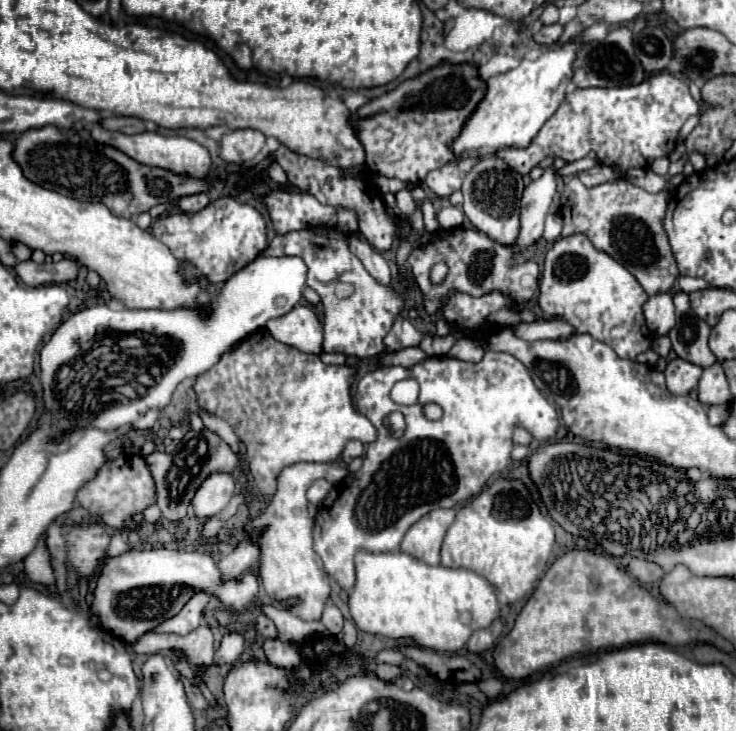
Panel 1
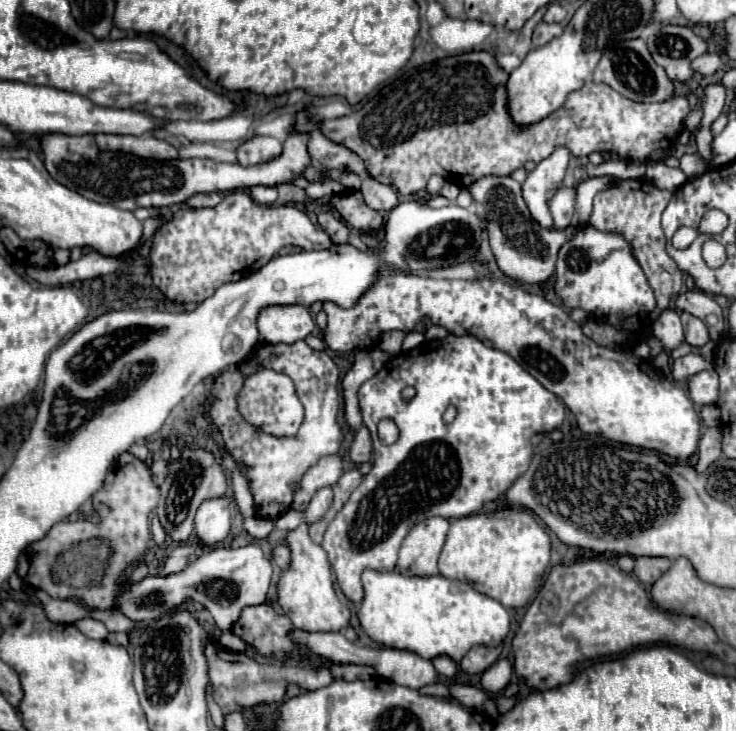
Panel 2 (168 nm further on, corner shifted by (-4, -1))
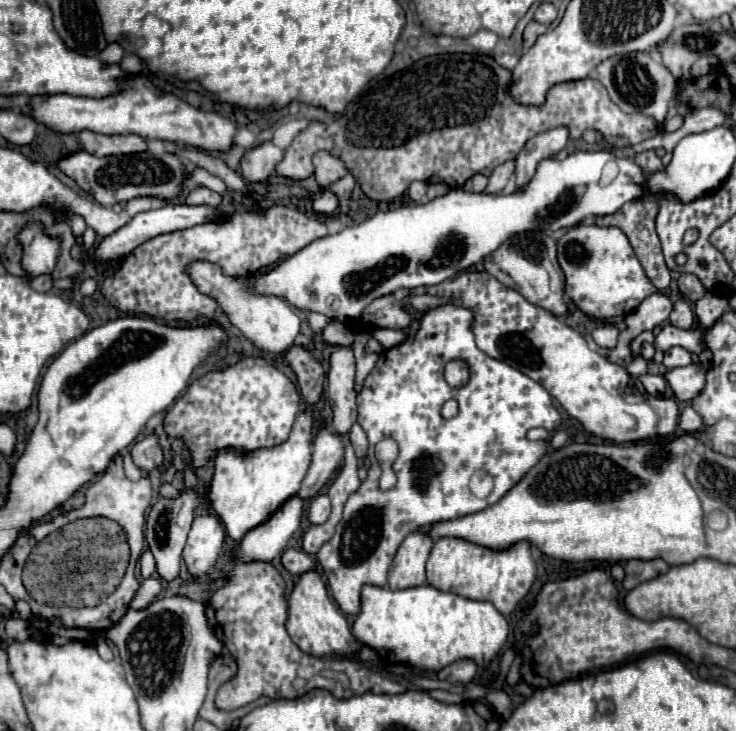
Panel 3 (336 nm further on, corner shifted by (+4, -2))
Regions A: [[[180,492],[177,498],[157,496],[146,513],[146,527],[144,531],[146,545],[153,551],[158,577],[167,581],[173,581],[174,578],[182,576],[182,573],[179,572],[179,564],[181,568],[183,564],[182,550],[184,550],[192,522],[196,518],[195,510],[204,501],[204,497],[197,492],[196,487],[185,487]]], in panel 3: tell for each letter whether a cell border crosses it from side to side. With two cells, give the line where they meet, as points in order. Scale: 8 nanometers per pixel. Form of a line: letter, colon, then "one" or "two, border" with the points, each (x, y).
A: one

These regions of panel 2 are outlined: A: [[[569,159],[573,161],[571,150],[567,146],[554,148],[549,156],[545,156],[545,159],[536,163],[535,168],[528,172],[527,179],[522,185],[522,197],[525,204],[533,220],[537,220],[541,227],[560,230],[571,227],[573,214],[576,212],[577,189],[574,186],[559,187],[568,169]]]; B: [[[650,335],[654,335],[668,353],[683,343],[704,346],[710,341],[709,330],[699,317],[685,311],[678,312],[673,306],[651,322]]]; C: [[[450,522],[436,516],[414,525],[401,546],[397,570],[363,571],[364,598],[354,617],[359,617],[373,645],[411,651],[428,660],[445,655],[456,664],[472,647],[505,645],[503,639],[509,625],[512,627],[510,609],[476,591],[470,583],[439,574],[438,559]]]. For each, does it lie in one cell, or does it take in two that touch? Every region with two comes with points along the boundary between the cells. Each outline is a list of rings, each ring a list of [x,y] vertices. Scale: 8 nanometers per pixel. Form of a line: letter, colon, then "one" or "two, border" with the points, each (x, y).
A: two, border (558, 187), (550, 193), (547, 202), (554, 227)
B: two, border (680, 312), (679, 320), (685, 342)
C: two, border (397, 570), (405, 575), (428, 576), (438, 574)

